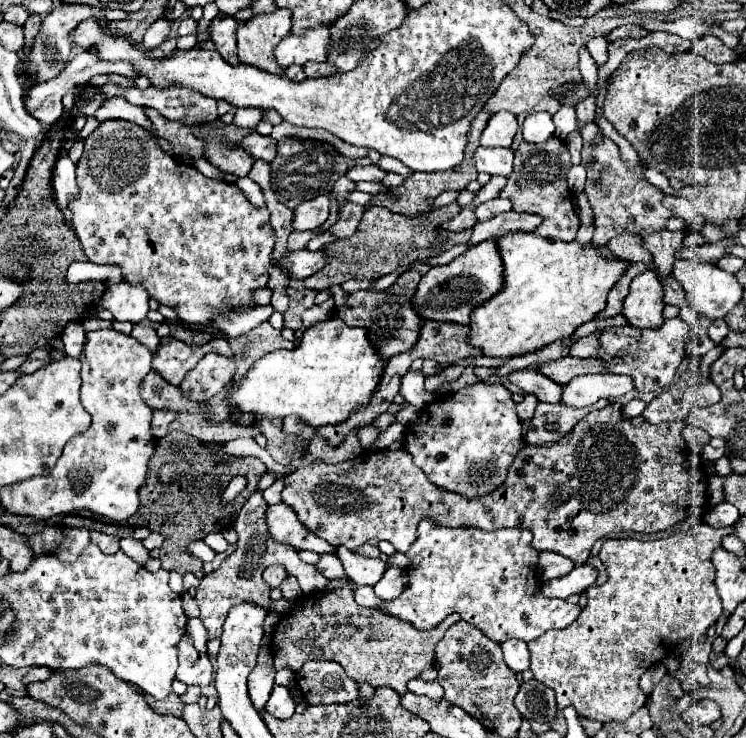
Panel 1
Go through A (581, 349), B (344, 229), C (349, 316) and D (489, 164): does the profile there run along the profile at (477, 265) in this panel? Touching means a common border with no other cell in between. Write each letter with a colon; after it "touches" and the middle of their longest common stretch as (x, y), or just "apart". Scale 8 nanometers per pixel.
A: apart
B: apart
C: touches (413, 307)
D: apart

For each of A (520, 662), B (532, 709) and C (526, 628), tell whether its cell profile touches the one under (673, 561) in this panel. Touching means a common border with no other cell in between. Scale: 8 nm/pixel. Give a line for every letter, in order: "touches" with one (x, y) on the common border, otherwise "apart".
A: touches (530, 655)
B: touches (549, 689)
C: touches (555, 628)

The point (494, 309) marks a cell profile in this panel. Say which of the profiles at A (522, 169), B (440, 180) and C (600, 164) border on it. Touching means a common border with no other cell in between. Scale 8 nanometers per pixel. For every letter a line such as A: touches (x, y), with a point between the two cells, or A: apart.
A: touches (553, 238)
B: apart
C: touches (596, 244)

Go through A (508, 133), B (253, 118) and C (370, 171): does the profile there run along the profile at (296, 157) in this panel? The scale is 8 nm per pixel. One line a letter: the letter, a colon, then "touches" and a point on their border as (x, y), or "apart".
A: apart
B: apart
C: touches (356, 165)

